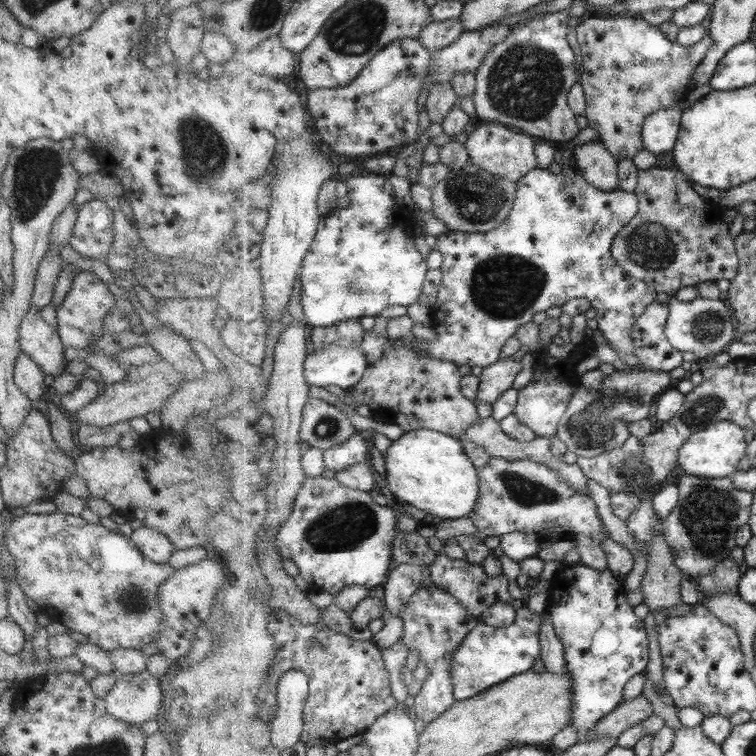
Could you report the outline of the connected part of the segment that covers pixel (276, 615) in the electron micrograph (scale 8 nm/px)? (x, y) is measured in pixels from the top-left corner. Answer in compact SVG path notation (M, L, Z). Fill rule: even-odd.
M281 609L271 612L267 628L275 637L275 660L252 703L255 714L264 721L270 723L277 717L278 686L282 676L291 670L301 670L310 678L310 694L303 710L303 743L322 739L335 744L352 736L364 736L381 715L399 705L389 684L383 651L373 640L353 640L321 622L313 625L301 623L297 617Z

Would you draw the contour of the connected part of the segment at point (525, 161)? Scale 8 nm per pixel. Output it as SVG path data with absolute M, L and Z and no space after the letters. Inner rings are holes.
M482 122L472 131L465 142L469 157L471 157L471 164L514 183L517 183L534 168L539 168L539 160L536 155L537 145L531 135L493 122Z

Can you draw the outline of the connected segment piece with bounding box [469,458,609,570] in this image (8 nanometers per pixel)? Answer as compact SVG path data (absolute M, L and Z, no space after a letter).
M493 458L484 468L478 470L480 475L480 498L474 512L469 516L475 528L489 536L501 537L515 532L539 533L551 528L565 528L569 533L560 541L574 539L580 555L581 565L591 565L591 568L607 569L608 558L602 547L603 540L609 537L608 531L599 517L596 502L587 493L576 492L567 482L564 482L546 464L534 460L507 461Z

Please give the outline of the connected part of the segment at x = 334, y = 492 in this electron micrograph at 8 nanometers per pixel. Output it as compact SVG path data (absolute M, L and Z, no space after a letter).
M335 477L309 478L299 490L293 513L277 534L276 545L284 558L292 560L299 568L299 574L309 583L314 583L336 598L347 586L363 586L369 590L381 588L391 572L393 547L397 536L396 510L375 504L371 492L363 492L345 487Z

